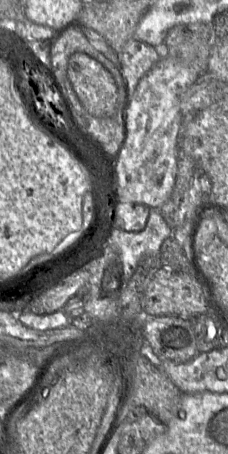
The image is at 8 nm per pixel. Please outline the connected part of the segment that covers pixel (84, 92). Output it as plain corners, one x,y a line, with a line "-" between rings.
77,52
67,66
69,81
84,109
94,117
107,117
123,105
110,72
89,55

